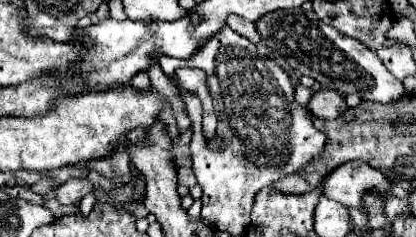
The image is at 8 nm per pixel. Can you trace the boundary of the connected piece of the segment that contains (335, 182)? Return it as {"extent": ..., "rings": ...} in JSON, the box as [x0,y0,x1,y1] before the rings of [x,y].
{"extent":[323,161,391,209],"rings":[[[363,161],[343,163],[323,181],[323,195],[327,199],[339,201],[349,209],[359,209],[363,205],[363,195],[367,191],[379,191],[383,197],[389,195],[391,181],[371,165]]]}

